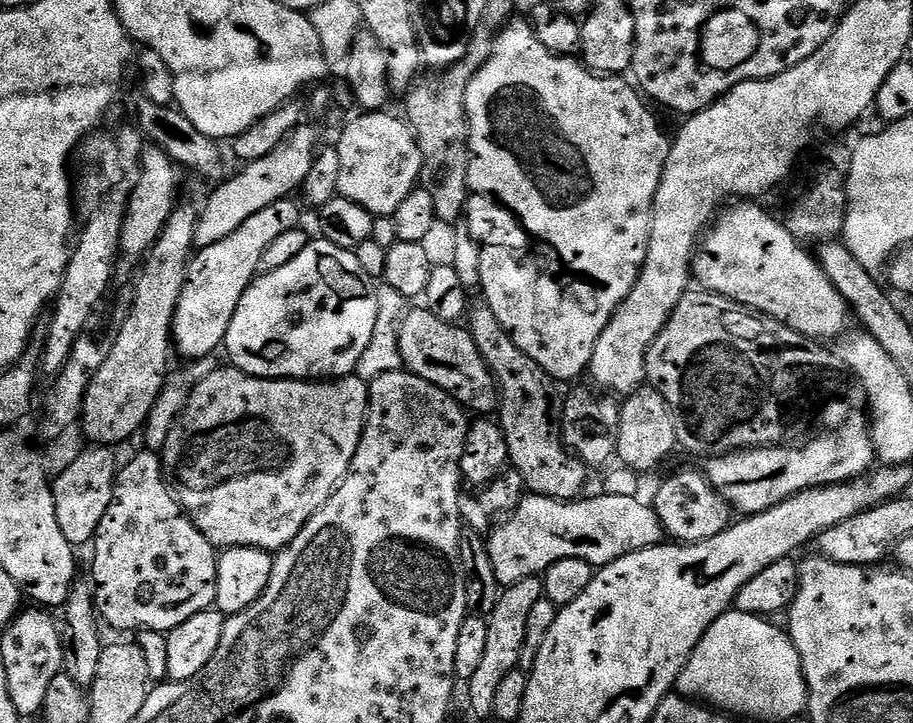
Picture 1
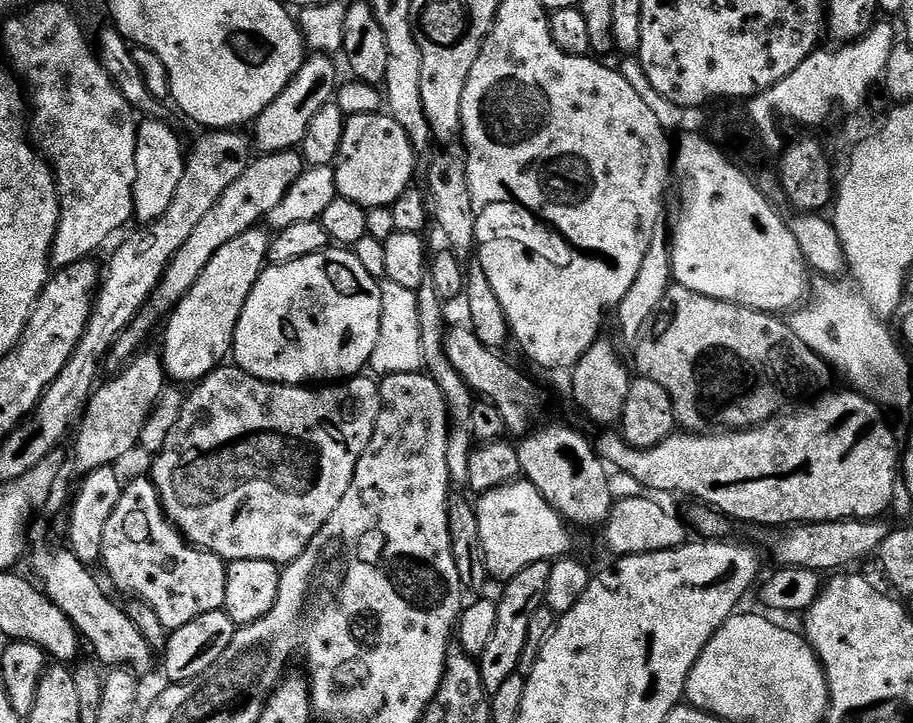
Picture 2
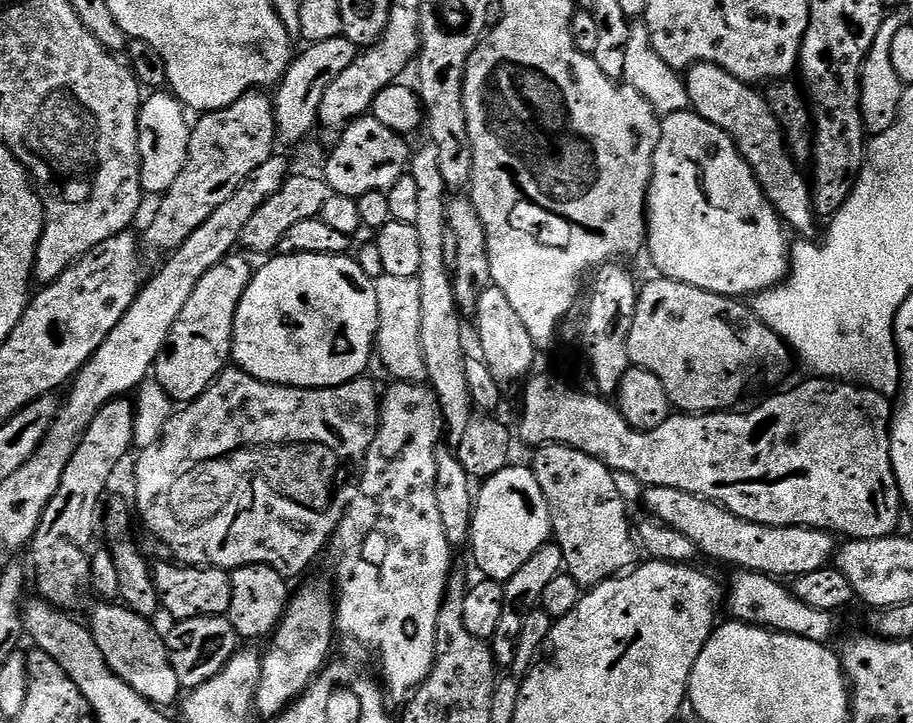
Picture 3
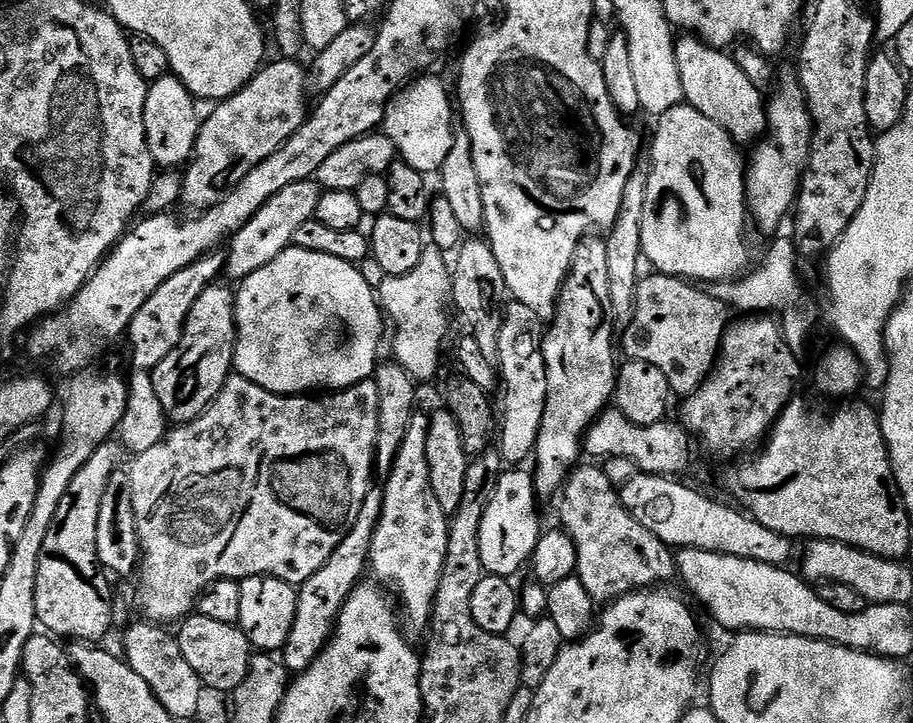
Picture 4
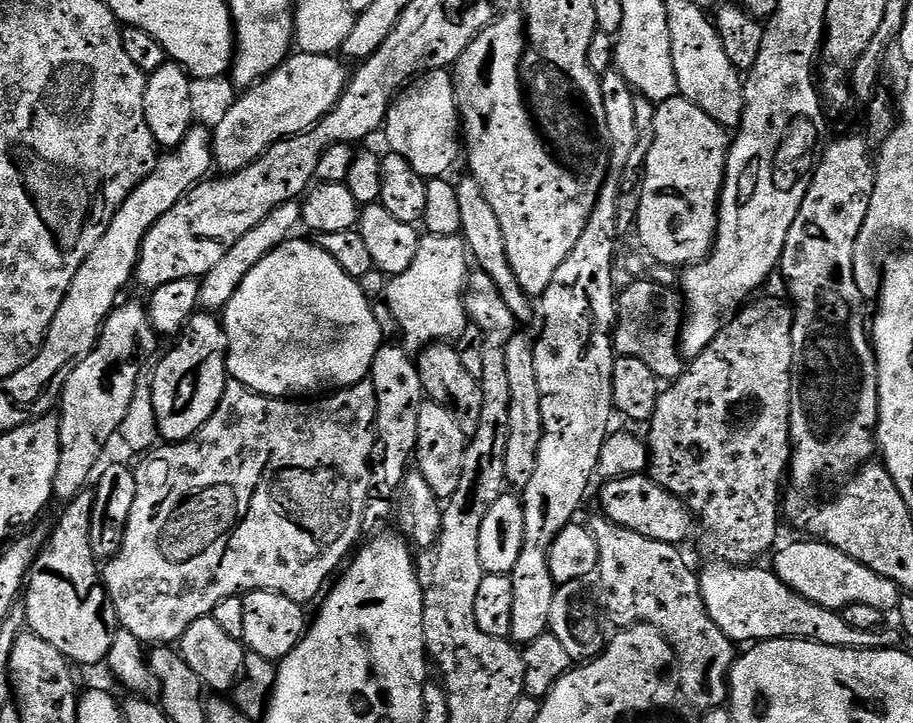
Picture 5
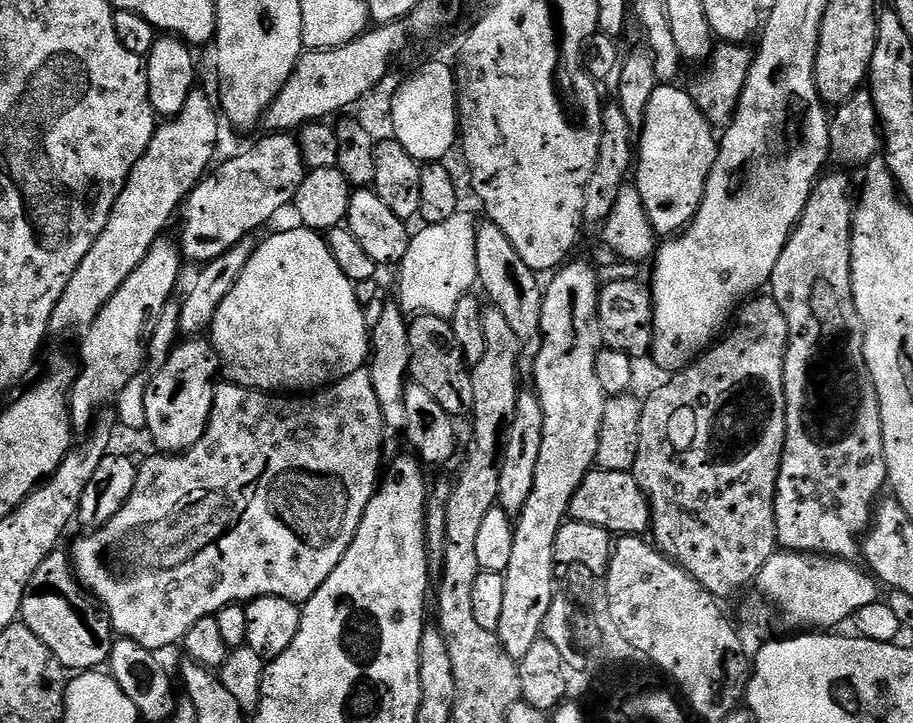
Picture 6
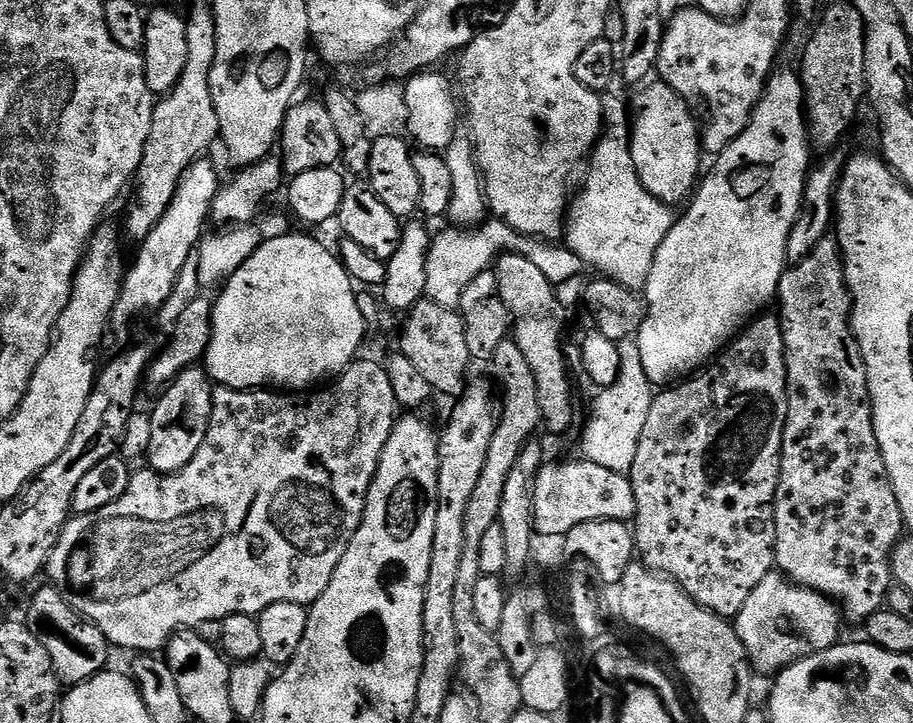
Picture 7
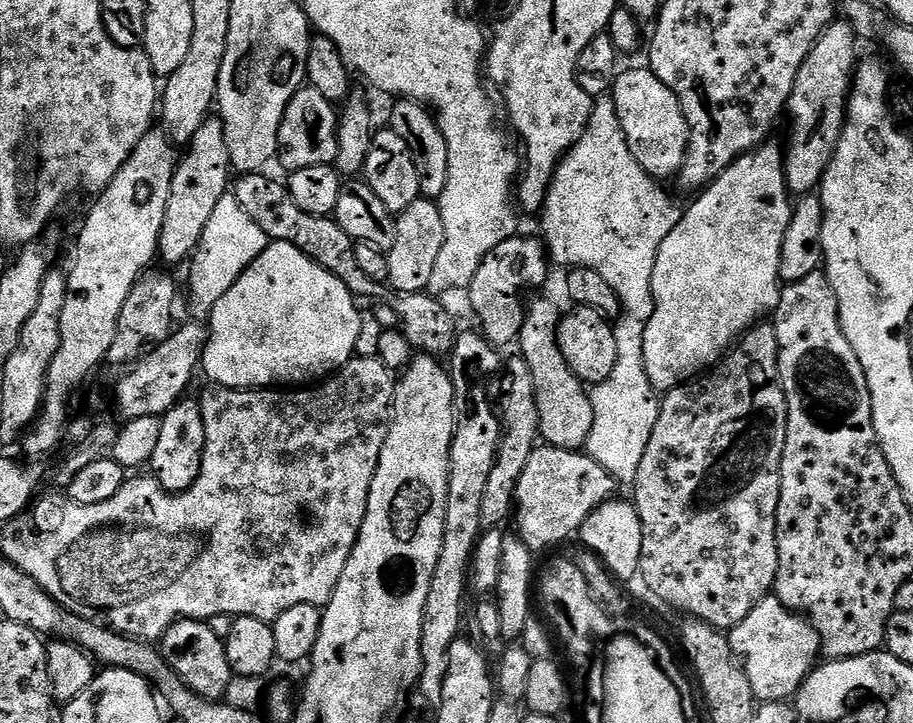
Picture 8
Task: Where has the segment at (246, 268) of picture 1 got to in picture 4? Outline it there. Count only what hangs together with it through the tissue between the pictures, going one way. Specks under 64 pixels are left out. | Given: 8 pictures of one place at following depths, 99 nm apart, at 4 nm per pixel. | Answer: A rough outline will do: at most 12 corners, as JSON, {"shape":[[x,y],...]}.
{"shape":[[208,288],[151,369],[173,425],[206,410],[234,368],[233,289]]}

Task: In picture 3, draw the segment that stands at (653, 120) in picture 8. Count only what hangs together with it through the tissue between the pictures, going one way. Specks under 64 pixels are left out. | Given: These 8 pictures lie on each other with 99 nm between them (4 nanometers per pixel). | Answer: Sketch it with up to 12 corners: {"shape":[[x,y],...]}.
{"shape":[[660,121],[646,249],[665,280],[748,298],[790,240],[731,138]]}

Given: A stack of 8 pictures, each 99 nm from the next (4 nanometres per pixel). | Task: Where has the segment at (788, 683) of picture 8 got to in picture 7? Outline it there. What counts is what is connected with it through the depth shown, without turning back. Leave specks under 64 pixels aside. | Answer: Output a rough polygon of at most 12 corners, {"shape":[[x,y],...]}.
{"shape":[[776,570],[734,617],[757,673],[841,639],[835,600]]}

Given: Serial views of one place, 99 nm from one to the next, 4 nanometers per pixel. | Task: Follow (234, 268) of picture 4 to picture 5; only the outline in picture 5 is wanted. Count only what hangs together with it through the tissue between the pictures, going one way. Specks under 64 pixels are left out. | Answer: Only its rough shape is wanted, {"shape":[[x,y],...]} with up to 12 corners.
{"shape":[[287,200],[199,281],[199,307],[223,310],[242,278],[295,233]]}

